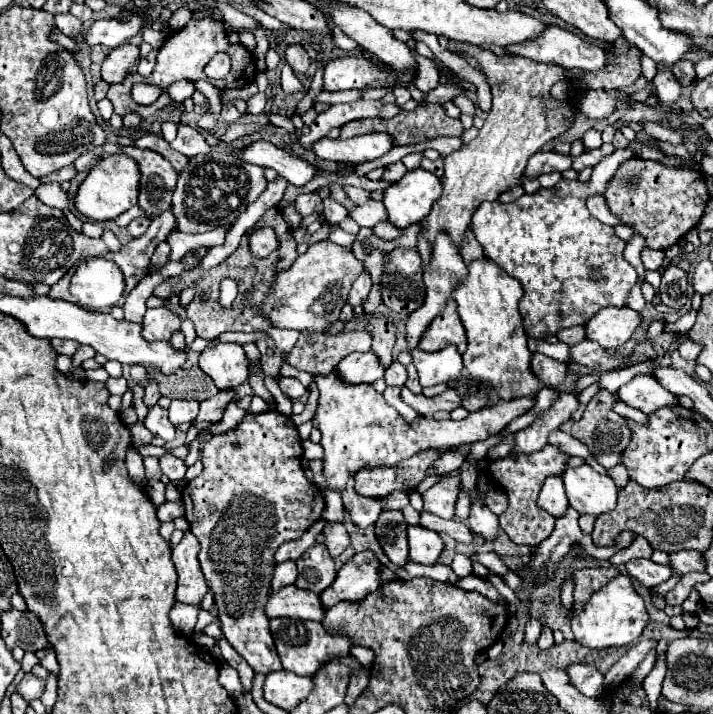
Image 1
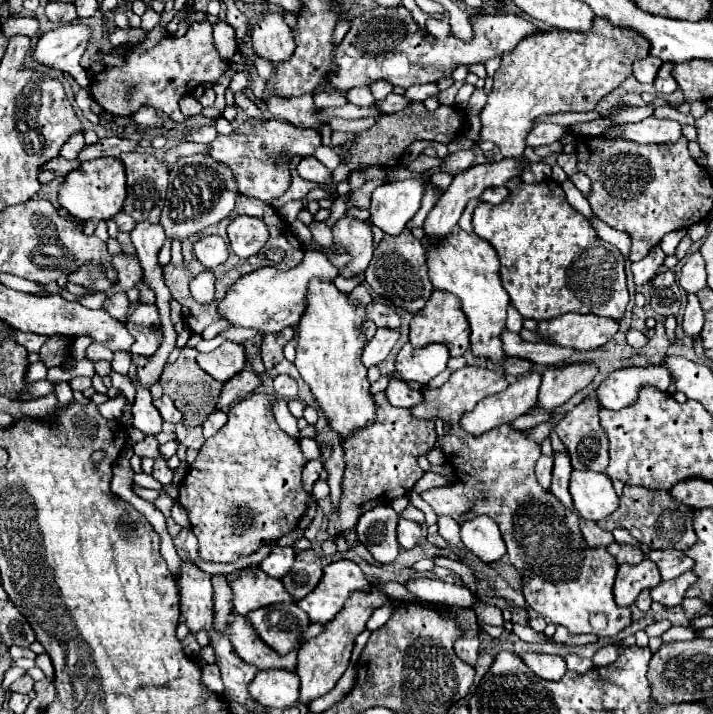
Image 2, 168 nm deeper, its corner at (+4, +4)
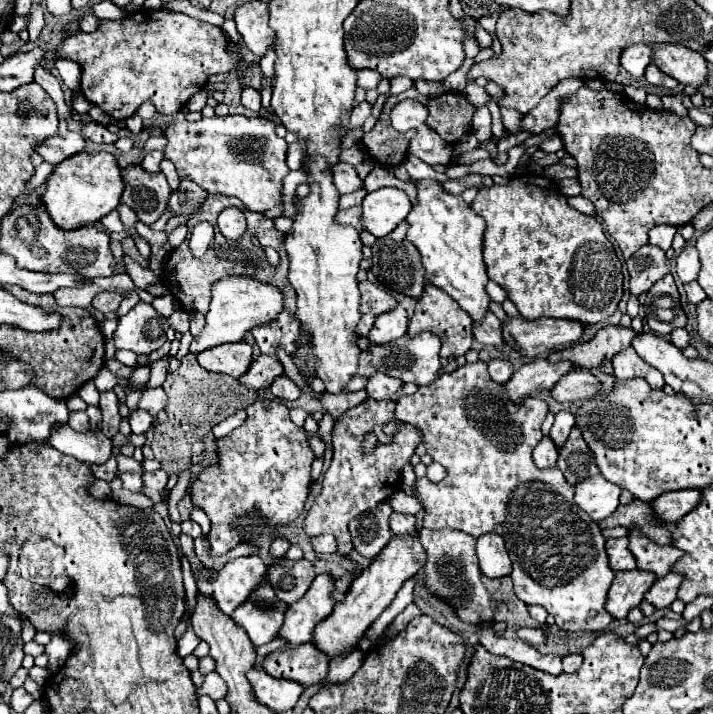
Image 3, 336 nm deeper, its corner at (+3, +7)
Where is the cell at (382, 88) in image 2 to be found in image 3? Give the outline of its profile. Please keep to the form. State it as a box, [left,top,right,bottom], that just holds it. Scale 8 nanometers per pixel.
[357,70,381,90]

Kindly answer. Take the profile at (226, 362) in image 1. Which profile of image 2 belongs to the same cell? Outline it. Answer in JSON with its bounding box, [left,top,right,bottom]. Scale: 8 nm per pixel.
[196,341,246,383]

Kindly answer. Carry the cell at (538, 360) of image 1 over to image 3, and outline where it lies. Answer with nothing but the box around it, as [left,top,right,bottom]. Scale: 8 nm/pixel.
[487,358,513,384]

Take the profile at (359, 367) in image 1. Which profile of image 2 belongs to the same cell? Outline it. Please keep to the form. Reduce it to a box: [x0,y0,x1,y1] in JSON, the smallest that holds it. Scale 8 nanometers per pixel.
[362,329,400,367]

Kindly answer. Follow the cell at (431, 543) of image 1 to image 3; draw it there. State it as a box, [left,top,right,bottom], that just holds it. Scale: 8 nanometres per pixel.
[389,512,417,536]

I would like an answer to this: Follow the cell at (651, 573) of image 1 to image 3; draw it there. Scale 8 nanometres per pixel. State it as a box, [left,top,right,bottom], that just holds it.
[605,570,655,620]

